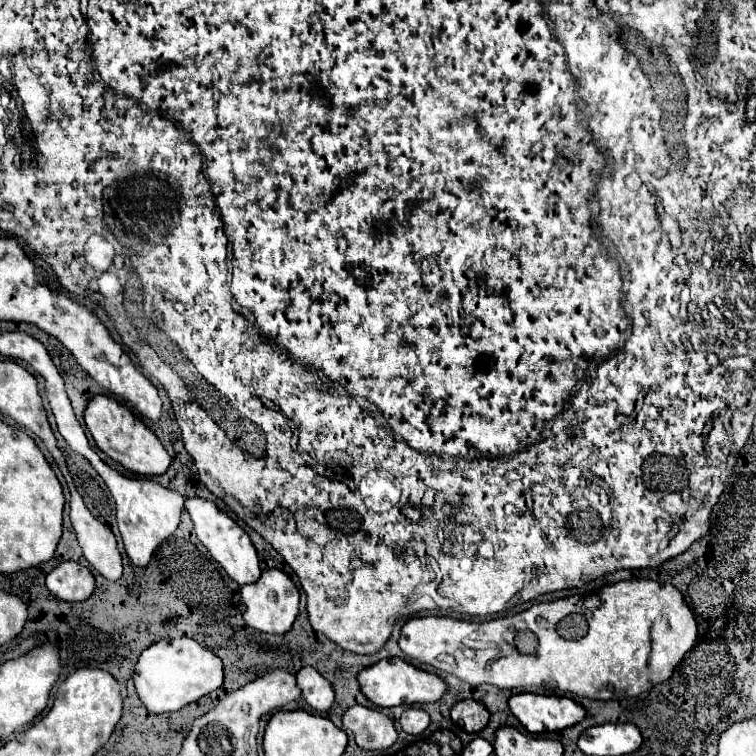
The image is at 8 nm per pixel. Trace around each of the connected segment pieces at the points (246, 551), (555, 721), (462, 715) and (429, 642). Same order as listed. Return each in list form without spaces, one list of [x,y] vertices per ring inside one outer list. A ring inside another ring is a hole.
[[[187,499],[185,501],[185,509],[189,511],[193,525],[195,525],[195,533],[199,537],[199,541],[209,549],[209,553],[213,555],[215,561],[221,563],[221,567],[227,571],[227,575],[239,583],[255,583],[261,575],[261,567],[259,567],[259,557],[257,551],[249,539],[249,535],[221,509],[217,509],[217,505],[213,501],[205,501],[205,499]]]
[[[519,693],[509,699],[509,709],[529,733],[561,731],[585,717],[585,709],[573,699],[555,695]]]
[[[465,699],[465,701],[459,701],[453,705],[451,719],[459,727],[463,727],[467,733],[479,733],[489,723],[489,711],[481,701]]]
[[[635,579],[607,585],[595,595],[571,595],[551,603],[537,603],[513,617],[493,619],[485,623],[433,615],[415,617],[403,625],[399,647],[409,659],[431,665],[445,673],[453,673],[455,677],[475,687],[483,683],[495,685],[499,689],[551,685],[553,689],[561,689],[563,693],[571,693],[577,697],[609,701],[621,697],[635,697],[647,691],[649,687],[669,679],[677,663],[695,645],[695,641],[697,623],[679,589],[675,589],[671,583]],[[525,629],[533,631],[539,639],[539,647],[533,653],[521,653],[515,645],[515,635]]]

